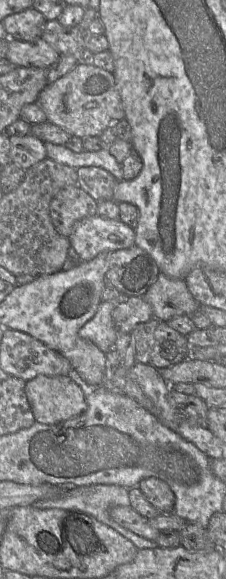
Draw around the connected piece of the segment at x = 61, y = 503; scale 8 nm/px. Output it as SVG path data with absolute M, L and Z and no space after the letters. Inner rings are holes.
M96 484L76 487L59 498L37 501L32 506L38 509L62 509L81 512L117 531L131 541L138 550L157 547L154 541L133 533L110 517L109 510L111 507L130 506L129 489L118 485Z

